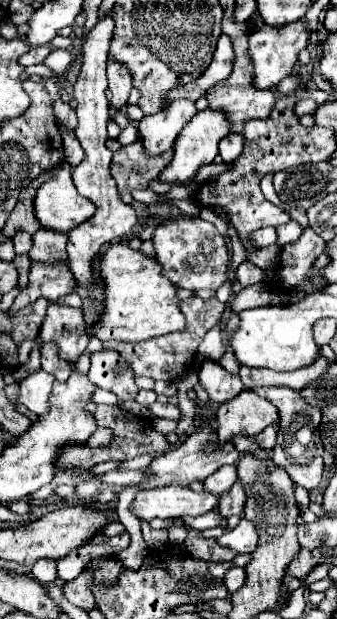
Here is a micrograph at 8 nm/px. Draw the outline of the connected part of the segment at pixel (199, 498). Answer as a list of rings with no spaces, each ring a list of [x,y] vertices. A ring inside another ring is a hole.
[[[168,486],[162,490],[140,490],[130,504],[130,512],[140,520],[172,518],[172,516],[198,516],[214,510],[218,498],[214,494],[192,492],[190,488]]]

